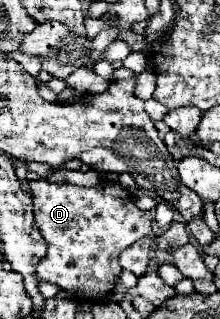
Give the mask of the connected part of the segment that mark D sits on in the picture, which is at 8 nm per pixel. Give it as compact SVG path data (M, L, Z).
M44 178L30 182L34 202L34 226L46 240L48 252L38 262L40 280L54 282L70 292L78 302L102 302L114 288L116 276L122 272L118 256L140 238L162 234L154 224L154 210L136 208L128 190L120 184L102 182L98 186L56 184Z

